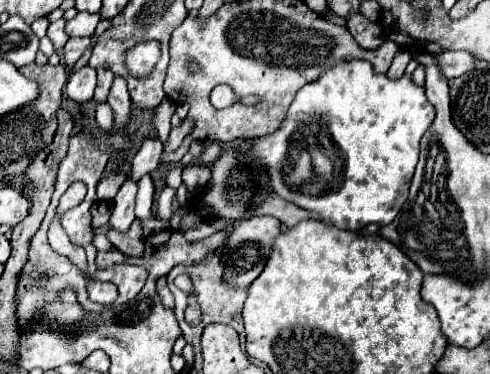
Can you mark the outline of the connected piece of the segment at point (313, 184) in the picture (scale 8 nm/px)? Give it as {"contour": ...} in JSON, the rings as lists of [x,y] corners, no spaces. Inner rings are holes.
{"contour":[[[412,59],[406,73],[398,81],[392,81],[386,75],[376,75],[368,61],[346,61],[326,71],[312,85],[302,87],[296,93],[288,109],[288,117],[284,119],[280,129],[274,131],[272,135],[253,139],[249,157],[254,158],[252,164],[257,164],[257,168],[265,170],[265,173],[262,173],[261,184],[274,189],[282,199],[292,201],[298,207],[318,211],[322,219],[330,221],[338,229],[358,229],[368,223],[378,225],[390,223],[400,213],[404,201],[408,199],[410,181],[418,161],[418,145],[422,135],[434,121],[434,107],[428,103],[424,87],[414,85],[410,79],[410,73],[416,67],[418,63]],[[306,129],[316,139],[314,147],[326,151],[326,157],[330,157],[334,165],[332,177],[328,181],[312,171],[310,143],[308,137],[304,135]]]}

